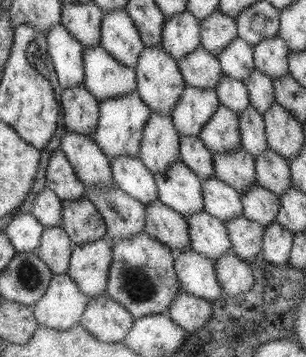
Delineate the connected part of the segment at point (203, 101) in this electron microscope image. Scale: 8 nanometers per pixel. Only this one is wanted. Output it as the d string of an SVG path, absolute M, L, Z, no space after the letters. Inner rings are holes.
M186 85L172 109L172 118L180 136L199 136L219 105L216 89L197 89Z

